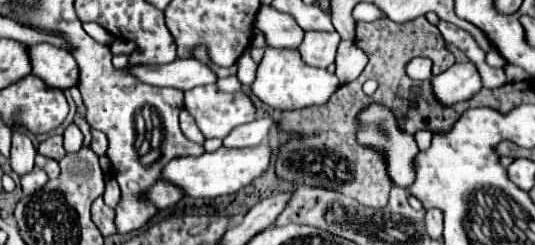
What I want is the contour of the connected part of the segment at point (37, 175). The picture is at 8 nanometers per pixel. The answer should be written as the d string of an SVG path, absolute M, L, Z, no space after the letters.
M34 167L34 171L30 171L30 173L20 177L20 185L22 185L22 191L26 195L32 195L34 191L42 189L46 185L46 181L48 181L48 175L40 167Z

